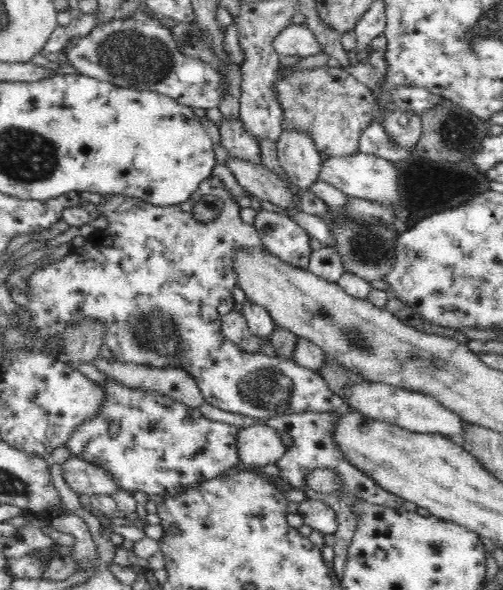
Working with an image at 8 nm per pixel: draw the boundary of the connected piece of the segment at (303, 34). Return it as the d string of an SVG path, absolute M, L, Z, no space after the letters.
M291 24L276 36L274 48L282 57L300 56L307 58L324 51L318 37L308 28L308 25Z

